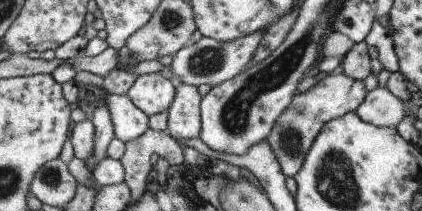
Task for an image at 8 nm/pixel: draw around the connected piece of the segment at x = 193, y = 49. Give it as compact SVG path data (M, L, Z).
M260 29L245 37L228 42L218 42L216 39L203 36L197 43L185 45L174 55L169 66L171 77L174 80L197 87L202 83L216 86L234 78L249 67L265 33L267 33L267 29Z

